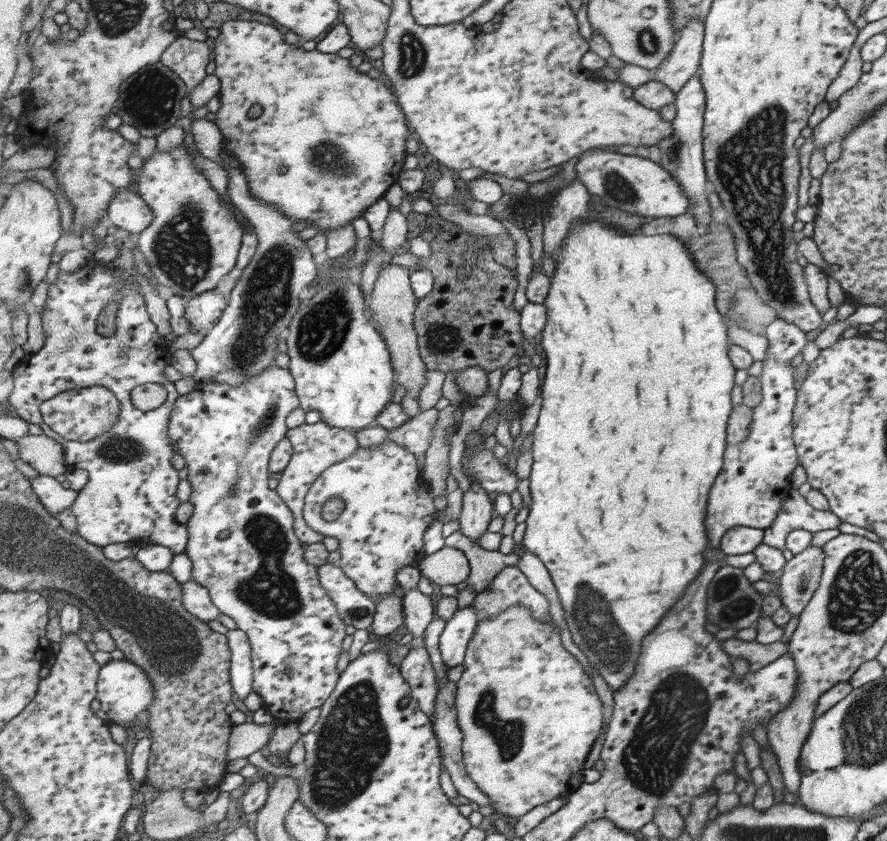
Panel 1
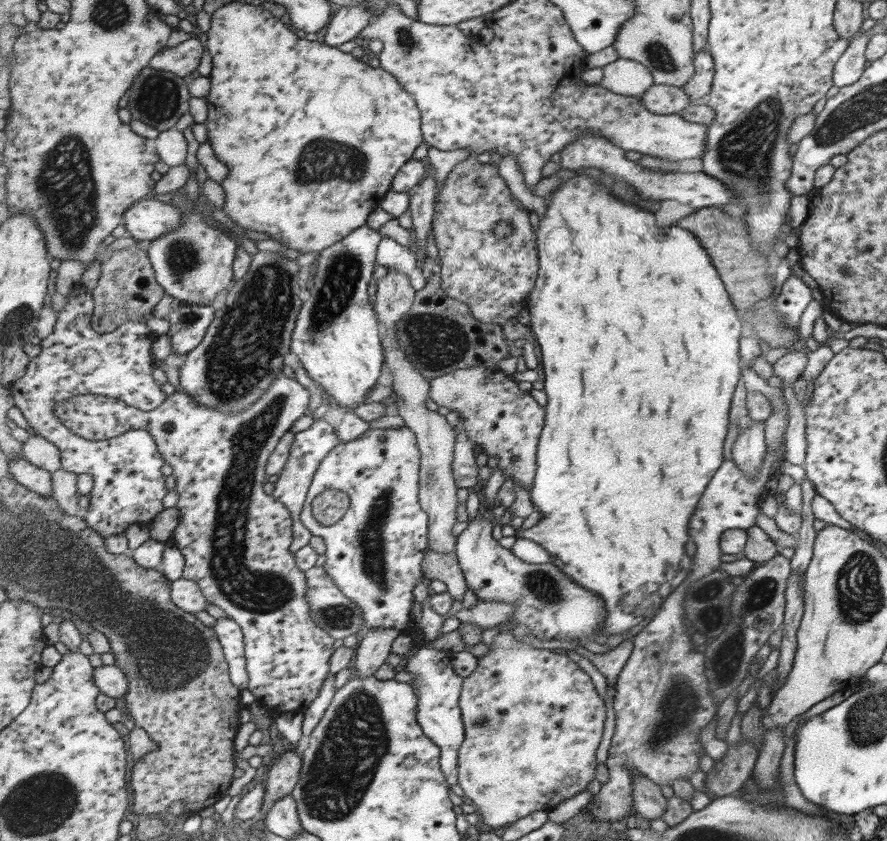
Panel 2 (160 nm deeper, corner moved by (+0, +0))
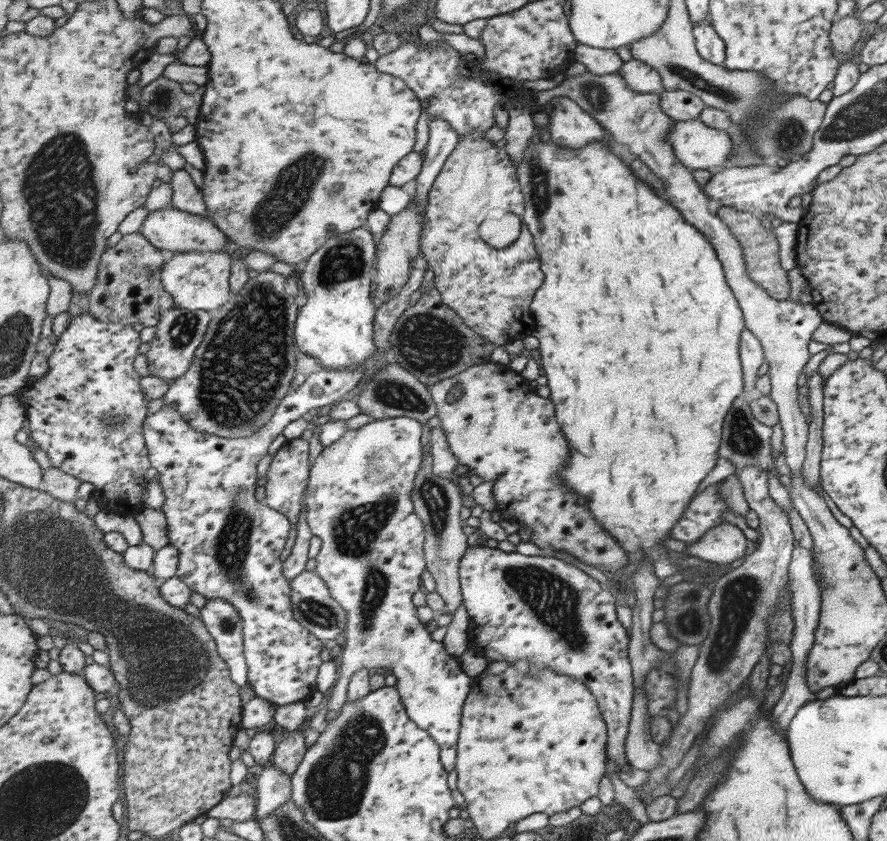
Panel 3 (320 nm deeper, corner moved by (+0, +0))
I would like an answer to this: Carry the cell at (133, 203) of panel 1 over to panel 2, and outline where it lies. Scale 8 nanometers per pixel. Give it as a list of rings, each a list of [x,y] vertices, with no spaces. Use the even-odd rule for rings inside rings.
[[[153,199],[141,200],[126,212],[125,226],[130,236],[151,243],[180,228],[182,220],[181,210],[171,204]]]

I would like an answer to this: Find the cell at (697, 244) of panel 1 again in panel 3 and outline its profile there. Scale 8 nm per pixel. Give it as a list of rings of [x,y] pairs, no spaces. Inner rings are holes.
[[[722,206],[716,210],[717,216],[731,230],[735,242],[742,246],[741,254],[746,262],[746,270],[751,280],[767,290],[768,294],[779,300],[788,300],[790,282],[788,272],[781,268],[779,263],[778,242],[771,229],[765,229],[759,221],[757,214],[738,211],[737,209]]]

